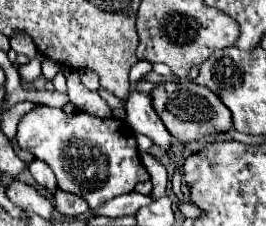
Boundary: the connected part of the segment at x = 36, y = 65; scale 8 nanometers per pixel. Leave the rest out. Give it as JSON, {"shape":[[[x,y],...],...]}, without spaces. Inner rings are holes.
{"shape":[[[38,56],[38,58],[34,58],[34,60],[18,66],[18,74],[20,74],[22,82],[32,84],[40,76],[40,62],[42,62],[42,56]]]}

